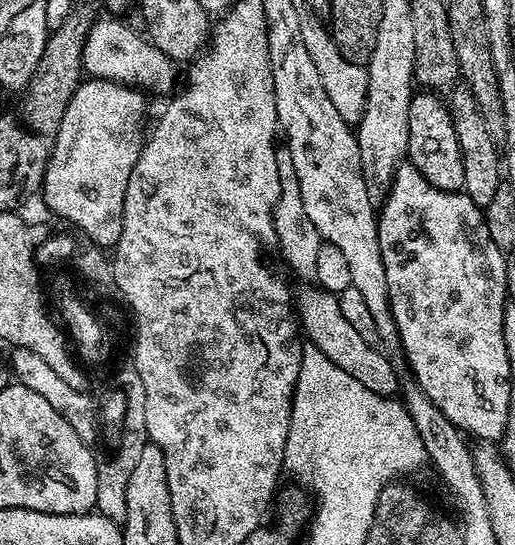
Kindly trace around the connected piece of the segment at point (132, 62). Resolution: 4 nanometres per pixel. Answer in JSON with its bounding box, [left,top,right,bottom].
[81,17,177,92]

